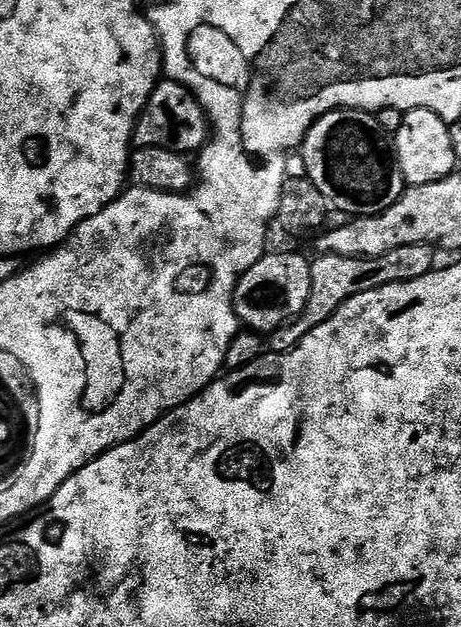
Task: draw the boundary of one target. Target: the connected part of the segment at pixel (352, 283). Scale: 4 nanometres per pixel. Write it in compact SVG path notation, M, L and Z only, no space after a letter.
M403 244L403 248L391 248L387 256L375 256L374 258L317 254L312 259L311 296L307 300L307 308L303 308L301 317L294 318L286 326L280 326L274 334L268 335L268 353L291 352L303 340L303 336L307 336L307 332L315 332L315 328L319 328L319 324L326 322L344 302L363 292L371 292L387 284L410 282L419 280L419 276L427 276L435 269L433 254L435 254L434 247L423 244Z

